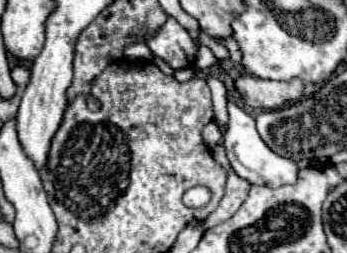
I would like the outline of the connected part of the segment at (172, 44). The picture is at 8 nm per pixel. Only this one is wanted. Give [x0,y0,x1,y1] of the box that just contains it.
[147,17,195,69]

